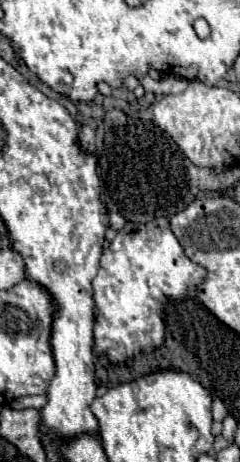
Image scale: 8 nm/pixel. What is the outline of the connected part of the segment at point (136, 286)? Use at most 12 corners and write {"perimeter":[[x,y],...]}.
{"perimeter":[[155,219],[125,227],[93,279],[97,355],[163,345],[167,297],[203,281]]}

